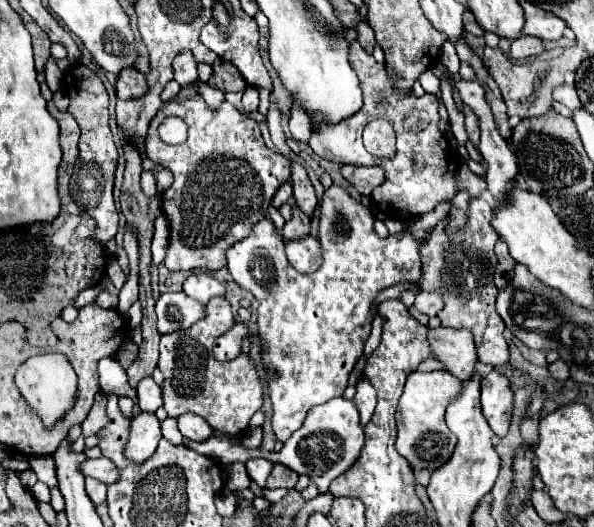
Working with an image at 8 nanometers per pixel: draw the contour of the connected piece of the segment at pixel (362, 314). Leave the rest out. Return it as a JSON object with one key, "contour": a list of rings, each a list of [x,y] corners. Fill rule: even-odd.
{"contour":[[[331,185],[321,199],[320,221],[318,241],[323,247],[323,265],[319,271],[313,271],[309,275],[297,273],[283,253],[283,241],[279,231],[275,229],[273,221],[269,217],[261,219],[249,237],[235,243],[227,251],[227,269],[233,275],[233,279],[251,291],[255,299],[259,301],[257,309],[257,333],[261,339],[261,365],[269,369],[267,373],[267,389],[269,399],[273,405],[273,419],[271,427],[275,431],[276,438],[285,442],[293,431],[297,431],[303,425],[305,415],[309,409],[343,395],[349,375],[357,363],[357,359],[363,355],[363,345],[371,333],[371,303],[377,297],[377,293],[385,287],[391,287],[399,281],[415,283],[421,277],[421,259],[419,259],[419,245],[417,241],[403,231],[399,237],[387,237],[379,239],[379,235],[373,229],[373,215],[365,205],[355,201],[343,187]]]}

